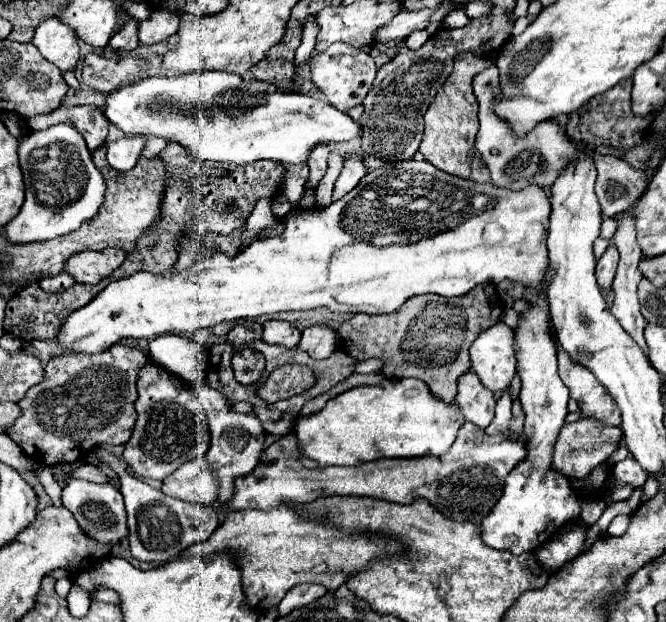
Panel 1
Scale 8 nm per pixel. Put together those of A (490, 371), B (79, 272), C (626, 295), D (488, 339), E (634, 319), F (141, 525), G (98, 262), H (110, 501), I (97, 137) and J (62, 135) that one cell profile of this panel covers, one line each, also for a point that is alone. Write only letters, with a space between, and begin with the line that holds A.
A D
B G
C E
F
H
I
J

